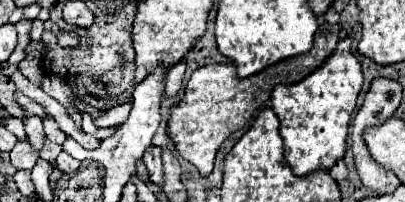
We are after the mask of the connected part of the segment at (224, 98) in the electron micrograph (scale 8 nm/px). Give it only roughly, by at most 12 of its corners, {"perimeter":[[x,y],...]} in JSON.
{"perimeter":[[321,22],[311,52],[249,78],[235,64],[197,68],[169,118],[179,154],[203,176],[221,142],[277,84],[295,84],[333,52]]}

